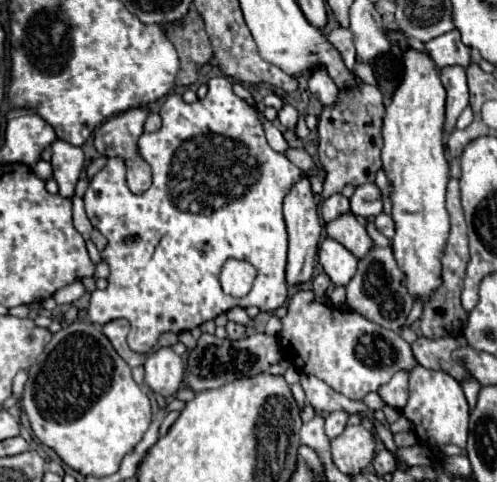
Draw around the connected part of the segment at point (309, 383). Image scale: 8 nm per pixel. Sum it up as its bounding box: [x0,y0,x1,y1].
[300,373,372,417]

